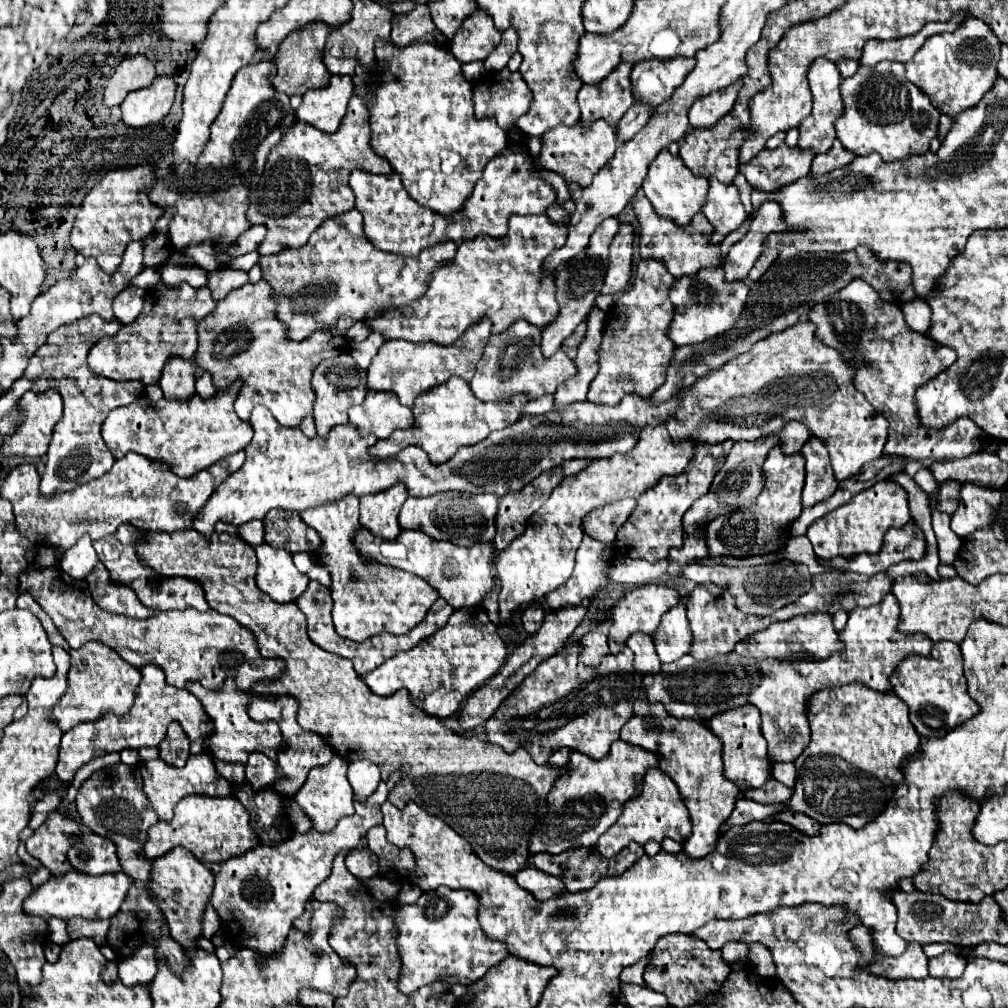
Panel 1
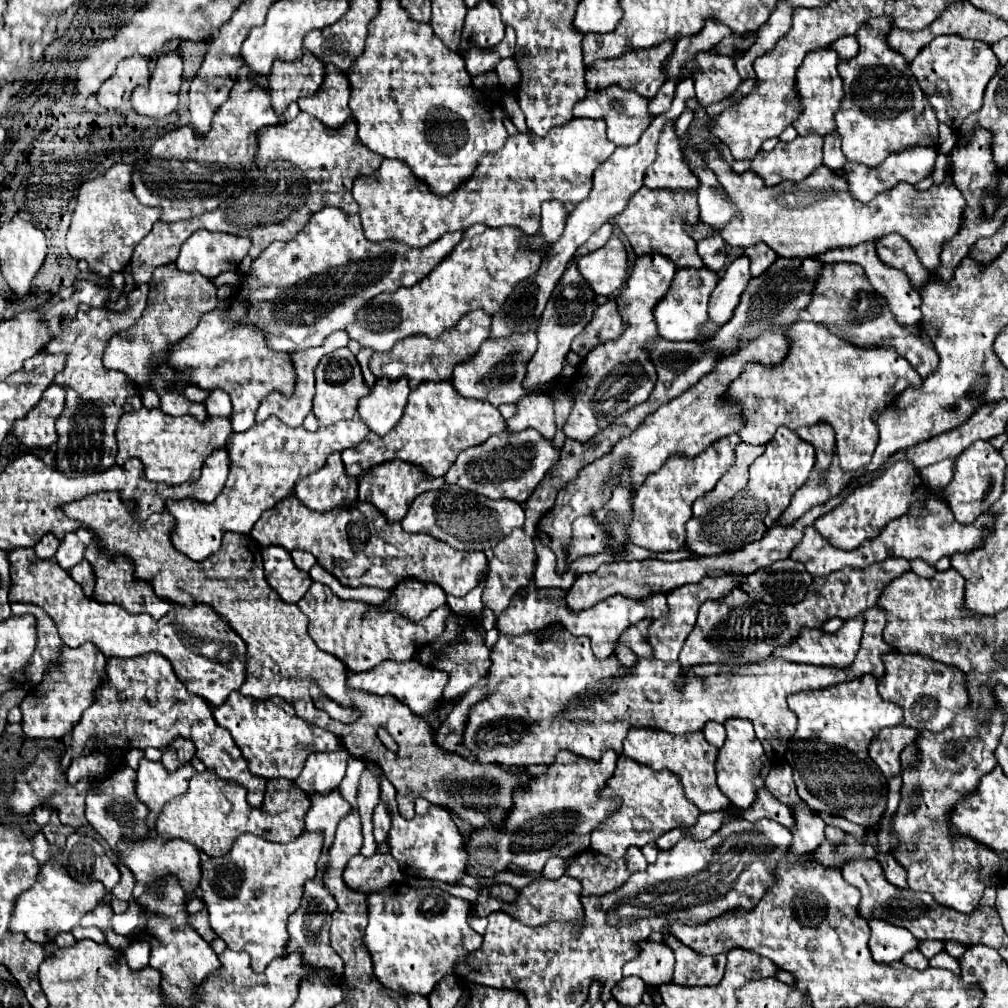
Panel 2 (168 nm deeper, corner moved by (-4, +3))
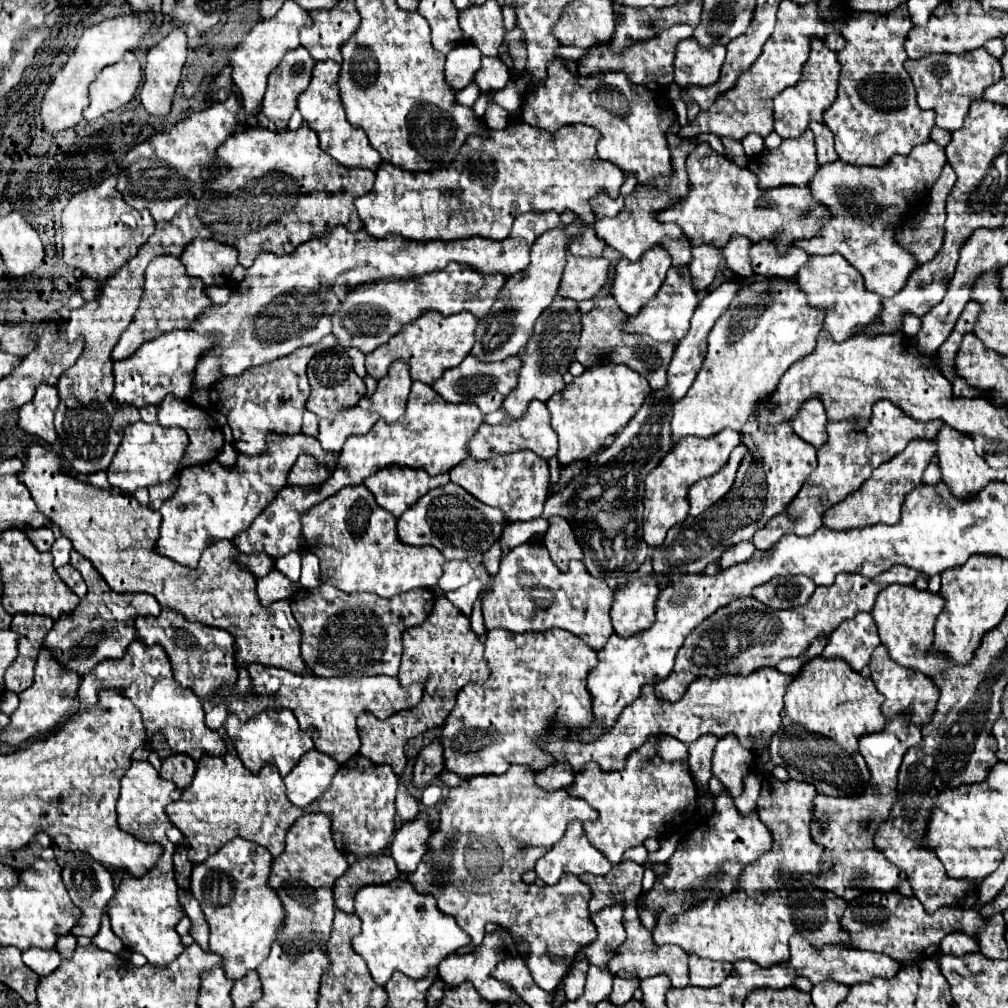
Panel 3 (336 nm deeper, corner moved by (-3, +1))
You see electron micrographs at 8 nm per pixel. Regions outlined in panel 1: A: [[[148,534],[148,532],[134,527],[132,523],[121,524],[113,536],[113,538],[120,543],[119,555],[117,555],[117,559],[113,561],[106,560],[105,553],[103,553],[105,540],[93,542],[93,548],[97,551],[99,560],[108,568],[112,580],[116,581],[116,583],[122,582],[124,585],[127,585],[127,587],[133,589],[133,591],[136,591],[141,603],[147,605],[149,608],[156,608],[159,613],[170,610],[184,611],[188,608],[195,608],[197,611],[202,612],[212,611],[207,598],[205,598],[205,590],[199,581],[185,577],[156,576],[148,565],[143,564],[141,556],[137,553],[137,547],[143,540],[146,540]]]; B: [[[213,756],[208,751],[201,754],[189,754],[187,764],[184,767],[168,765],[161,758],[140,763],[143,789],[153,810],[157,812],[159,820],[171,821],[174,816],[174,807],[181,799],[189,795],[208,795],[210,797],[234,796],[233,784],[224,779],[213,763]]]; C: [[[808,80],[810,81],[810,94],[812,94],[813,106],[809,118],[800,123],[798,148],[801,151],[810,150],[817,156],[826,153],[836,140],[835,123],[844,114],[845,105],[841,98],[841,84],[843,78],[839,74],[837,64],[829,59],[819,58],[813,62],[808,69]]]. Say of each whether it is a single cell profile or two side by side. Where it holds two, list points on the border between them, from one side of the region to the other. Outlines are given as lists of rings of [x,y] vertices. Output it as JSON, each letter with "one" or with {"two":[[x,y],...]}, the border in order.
{"A":"one","B":"one","C":"one"}

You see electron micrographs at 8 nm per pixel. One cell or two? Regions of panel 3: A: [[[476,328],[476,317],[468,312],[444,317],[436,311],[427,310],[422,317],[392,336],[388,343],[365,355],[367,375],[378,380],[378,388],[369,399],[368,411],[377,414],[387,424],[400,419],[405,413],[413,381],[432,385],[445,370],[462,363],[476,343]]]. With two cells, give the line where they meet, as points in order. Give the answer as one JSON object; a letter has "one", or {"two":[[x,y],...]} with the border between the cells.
{"A":{"two":[[378,380],[387,373],[389,366],[396,360],[402,360],[409,366],[413,380]]}}

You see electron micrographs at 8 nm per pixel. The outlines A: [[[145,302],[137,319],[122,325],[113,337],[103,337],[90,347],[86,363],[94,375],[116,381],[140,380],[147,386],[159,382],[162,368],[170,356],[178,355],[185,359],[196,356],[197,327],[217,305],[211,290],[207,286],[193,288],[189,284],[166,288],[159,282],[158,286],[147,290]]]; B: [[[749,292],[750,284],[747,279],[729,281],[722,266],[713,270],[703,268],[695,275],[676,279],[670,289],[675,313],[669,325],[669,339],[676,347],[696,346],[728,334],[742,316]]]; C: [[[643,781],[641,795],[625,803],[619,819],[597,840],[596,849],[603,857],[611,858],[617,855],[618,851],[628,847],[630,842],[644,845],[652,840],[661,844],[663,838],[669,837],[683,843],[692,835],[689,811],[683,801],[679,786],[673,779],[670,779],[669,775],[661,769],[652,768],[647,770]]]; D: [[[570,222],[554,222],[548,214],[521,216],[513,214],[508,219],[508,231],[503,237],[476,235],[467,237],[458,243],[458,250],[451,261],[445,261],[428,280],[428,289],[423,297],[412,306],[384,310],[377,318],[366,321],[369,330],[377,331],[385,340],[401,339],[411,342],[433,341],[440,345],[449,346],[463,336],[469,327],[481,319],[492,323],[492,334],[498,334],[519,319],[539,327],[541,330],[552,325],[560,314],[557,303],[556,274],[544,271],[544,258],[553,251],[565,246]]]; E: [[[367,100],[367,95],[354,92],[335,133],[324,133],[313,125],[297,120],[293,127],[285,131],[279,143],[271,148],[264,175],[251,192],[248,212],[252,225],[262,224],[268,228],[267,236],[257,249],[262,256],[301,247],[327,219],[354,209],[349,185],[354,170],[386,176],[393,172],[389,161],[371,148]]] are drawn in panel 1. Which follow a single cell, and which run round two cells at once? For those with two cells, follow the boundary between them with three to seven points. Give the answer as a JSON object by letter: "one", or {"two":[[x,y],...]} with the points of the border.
{"A":"one","B":"one","C":"one","D":"one","E":"one"}

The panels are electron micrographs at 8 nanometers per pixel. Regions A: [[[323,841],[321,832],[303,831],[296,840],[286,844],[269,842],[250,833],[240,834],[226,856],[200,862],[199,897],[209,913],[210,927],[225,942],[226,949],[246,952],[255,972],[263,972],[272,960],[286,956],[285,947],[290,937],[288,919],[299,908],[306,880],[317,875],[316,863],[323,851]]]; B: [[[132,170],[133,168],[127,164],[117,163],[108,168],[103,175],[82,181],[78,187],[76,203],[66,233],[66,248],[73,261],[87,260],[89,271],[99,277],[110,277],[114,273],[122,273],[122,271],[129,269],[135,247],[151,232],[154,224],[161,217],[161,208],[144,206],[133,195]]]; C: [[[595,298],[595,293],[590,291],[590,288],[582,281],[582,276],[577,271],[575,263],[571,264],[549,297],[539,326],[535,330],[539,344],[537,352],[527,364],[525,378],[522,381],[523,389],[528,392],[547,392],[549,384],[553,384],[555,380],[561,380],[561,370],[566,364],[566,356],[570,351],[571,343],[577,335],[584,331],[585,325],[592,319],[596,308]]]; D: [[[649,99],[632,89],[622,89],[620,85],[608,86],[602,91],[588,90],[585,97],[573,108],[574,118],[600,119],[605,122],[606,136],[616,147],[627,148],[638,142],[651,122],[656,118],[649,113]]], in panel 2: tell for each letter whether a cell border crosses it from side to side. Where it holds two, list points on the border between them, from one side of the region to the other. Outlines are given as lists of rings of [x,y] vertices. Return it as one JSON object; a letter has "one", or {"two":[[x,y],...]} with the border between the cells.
{"A":"one","B":"one","C":"one","D":"one"}

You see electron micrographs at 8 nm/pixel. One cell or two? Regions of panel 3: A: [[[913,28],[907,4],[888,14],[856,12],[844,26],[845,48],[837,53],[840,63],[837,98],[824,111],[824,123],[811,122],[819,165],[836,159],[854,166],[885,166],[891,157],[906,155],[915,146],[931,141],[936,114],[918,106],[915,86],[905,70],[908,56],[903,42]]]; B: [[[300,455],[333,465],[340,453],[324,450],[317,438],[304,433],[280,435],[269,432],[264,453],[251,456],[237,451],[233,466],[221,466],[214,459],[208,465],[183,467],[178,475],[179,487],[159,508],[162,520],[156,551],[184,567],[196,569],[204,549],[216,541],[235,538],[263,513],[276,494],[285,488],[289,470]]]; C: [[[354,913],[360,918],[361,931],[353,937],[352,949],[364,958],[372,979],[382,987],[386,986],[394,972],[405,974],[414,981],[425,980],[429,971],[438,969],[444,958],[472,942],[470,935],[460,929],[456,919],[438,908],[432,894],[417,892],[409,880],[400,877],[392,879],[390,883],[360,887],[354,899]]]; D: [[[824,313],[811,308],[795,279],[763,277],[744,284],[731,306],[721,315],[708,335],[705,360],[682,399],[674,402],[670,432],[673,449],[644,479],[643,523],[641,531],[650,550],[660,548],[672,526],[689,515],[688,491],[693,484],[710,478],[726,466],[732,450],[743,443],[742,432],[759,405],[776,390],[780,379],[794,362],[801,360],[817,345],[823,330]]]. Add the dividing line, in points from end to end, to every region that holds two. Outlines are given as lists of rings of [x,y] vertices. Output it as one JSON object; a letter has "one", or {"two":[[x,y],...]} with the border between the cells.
{"A":{"two":[[822,123],[832,132],[837,158]]},"B":"one","C":"one","D":{"two":[[741,432],[736,429],[725,428],[710,437],[684,436],[675,443]]}}

